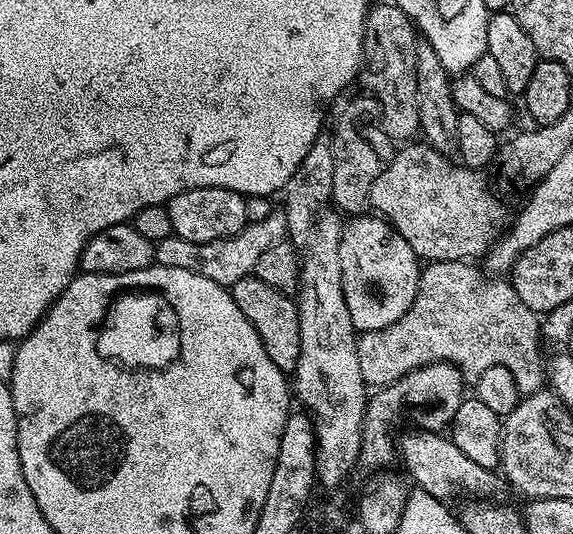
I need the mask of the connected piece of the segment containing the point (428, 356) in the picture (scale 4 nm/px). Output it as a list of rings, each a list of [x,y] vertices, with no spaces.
[[[466,260],[426,264],[422,268],[420,285],[415,301],[399,321],[383,329],[362,332],[357,338],[359,369],[366,386],[380,389],[393,384],[400,377],[423,365],[453,363],[467,381],[476,381],[484,370],[494,365],[506,364],[514,374],[515,383],[522,396],[533,395],[544,388],[547,372],[541,345],[540,318],[523,304],[510,280],[486,277],[476,264]]]

